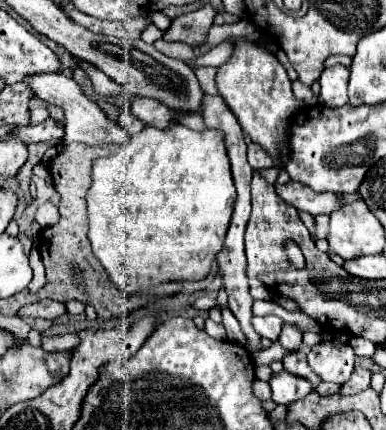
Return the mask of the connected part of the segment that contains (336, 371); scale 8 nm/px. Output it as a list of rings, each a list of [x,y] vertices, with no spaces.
[[[331,339],[317,343],[307,351],[309,367],[321,377],[321,381],[345,383],[349,381],[355,367],[355,351],[349,343]]]

